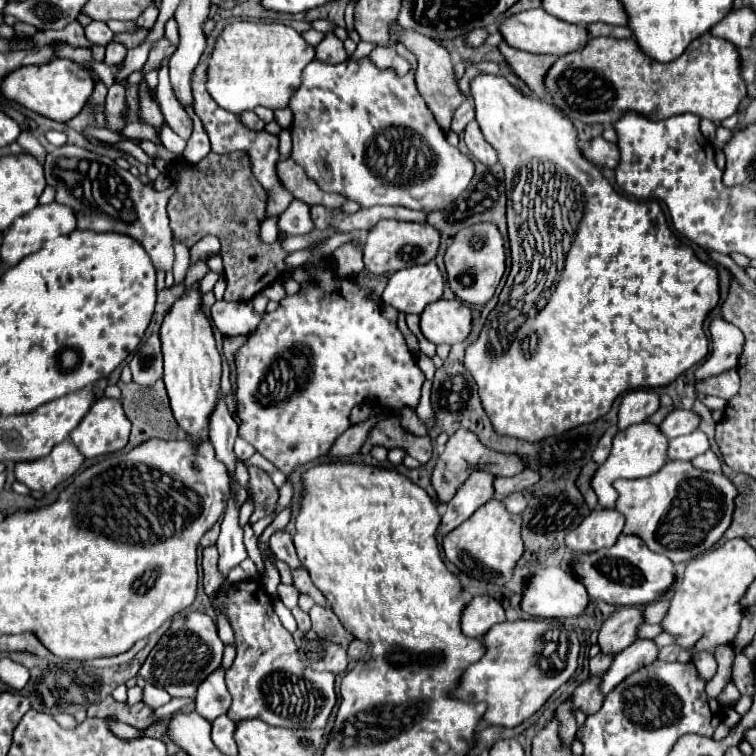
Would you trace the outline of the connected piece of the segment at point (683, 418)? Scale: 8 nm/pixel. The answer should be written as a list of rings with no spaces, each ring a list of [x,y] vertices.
[[[673,410],[665,416],[665,420],[659,424],[659,430],[671,440],[683,434],[691,434],[699,426],[699,416],[689,410]]]

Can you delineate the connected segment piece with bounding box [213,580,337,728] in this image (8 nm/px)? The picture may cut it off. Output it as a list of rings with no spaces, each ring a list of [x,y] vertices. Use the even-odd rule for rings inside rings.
[[[253,580],[239,582],[229,588],[225,598],[213,598],[213,606],[225,608],[237,646],[235,662],[225,674],[233,696],[227,716],[233,722],[259,718],[283,728],[325,728],[337,702],[335,676],[331,672],[315,672],[299,660],[293,636],[281,626],[263,584]]]

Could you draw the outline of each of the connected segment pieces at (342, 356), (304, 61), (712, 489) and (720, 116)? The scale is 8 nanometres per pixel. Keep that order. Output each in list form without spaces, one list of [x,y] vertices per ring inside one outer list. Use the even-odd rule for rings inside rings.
[[[317,254],[313,258],[309,258],[303,268],[309,272],[311,280],[301,284],[301,290],[293,296],[285,296],[279,302],[279,308],[275,312],[269,312],[263,316],[263,320],[259,322],[257,330],[253,334],[247,336],[247,342],[239,348],[239,352],[235,352],[235,366],[237,366],[237,418],[239,418],[239,436],[243,440],[247,440],[249,444],[253,444],[253,448],[263,454],[269,462],[273,462],[285,476],[289,476],[295,468],[305,466],[309,462],[313,462],[319,456],[325,456],[327,450],[331,448],[331,444],[349,428],[349,412],[353,406],[367,402],[369,398],[373,398],[381,408],[389,410],[389,412],[399,412],[401,408],[417,408],[419,398],[421,398],[421,386],[425,382],[423,372],[417,366],[417,360],[413,358],[413,354],[409,352],[399,328],[385,320],[381,316],[381,294],[383,288],[387,284],[387,274],[379,274],[375,276],[373,272],[367,272],[365,268],[359,272],[357,278],[339,278],[331,266],[331,262],[327,260],[325,254]]]
[[[233,22],[221,32],[209,60],[209,94],[215,102],[235,114],[265,106],[269,110],[287,108],[289,98],[301,84],[303,68],[315,58],[315,48],[285,24]]]
[[[667,462],[657,474],[649,478],[637,478],[637,480],[615,480],[613,488],[617,490],[619,498],[615,502],[615,510],[619,510],[625,516],[625,528],[623,534],[635,534],[639,536],[653,552],[667,556],[671,562],[687,562],[697,556],[701,556],[705,550],[709,550],[729,528],[731,514],[733,514],[733,500],[737,496],[737,488],[723,476],[721,472],[705,472],[693,468],[691,462]]]
[[[701,36],[679,60],[667,64],[647,58],[633,38],[589,38],[581,50],[569,52],[551,64],[543,84],[549,102],[559,112],[565,112],[567,118],[603,126],[615,124],[627,112],[637,112],[653,120],[691,112],[711,122],[723,122],[735,114],[741,98],[747,94],[739,76],[737,48],[715,36]],[[703,42],[709,44],[709,50],[689,60],[689,52],[697,50]]]

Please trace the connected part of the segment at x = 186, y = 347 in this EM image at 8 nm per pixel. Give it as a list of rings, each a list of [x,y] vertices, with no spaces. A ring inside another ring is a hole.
[[[199,282],[185,290],[165,312],[159,336],[163,346],[163,360],[165,360],[165,388],[171,400],[173,416],[179,426],[191,436],[197,444],[199,434],[207,428],[209,414],[215,408],[219,398],[219,380],[221,380],[221,358],[215,346],[213,326],[207,320],[205,312],[201,310],[203,294],[199,292]]]

